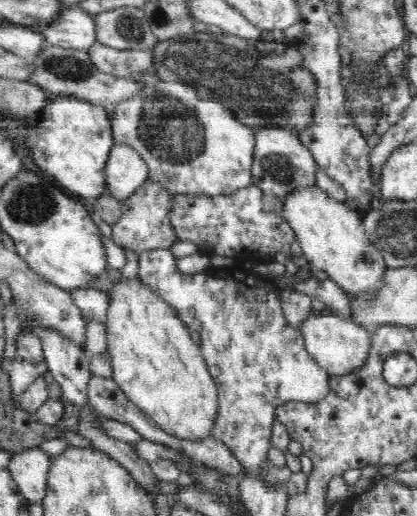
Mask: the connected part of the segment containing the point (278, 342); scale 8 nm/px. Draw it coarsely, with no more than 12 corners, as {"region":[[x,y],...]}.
{"region":[[142,252],[138,277],[200,333],[217,391],[209,433],[258,473],[274,408],[330,375],[281,289]]}

